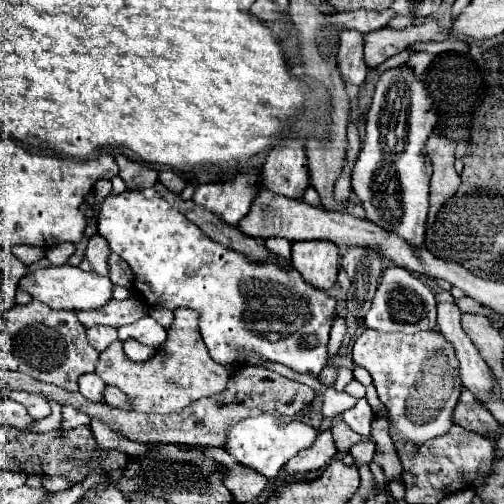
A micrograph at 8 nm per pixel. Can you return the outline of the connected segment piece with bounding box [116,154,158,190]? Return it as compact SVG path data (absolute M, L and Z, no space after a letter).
M118 154L116 162L120 166L120 178L126 182L128 190L142 190L152 186L158 180L158 172L152 168L146 168L144 164L132 162L126 156Z

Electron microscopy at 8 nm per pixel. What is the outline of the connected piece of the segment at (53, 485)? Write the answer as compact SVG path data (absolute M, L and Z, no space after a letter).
M44 476L42 478L42 484L44 484L44 488L46 490L50 490L50 492L58 492L58 490L66 490L66 488L70 488L70 484L64 480L64 478L60 478L60 476Z

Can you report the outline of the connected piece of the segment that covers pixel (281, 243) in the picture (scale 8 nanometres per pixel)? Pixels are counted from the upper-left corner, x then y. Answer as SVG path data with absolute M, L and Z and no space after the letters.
M268 238L264 242L268 246L268 250L276 256L282 256L282 258L290 258L290 242L286 238Z

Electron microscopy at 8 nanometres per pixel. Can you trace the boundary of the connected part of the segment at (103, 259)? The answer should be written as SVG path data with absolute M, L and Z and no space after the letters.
M100 234L92 236L86 246L86 260L94 266L94 270L100 276L108 274L108 256L110 256L110 246L108 246L106 238Z

